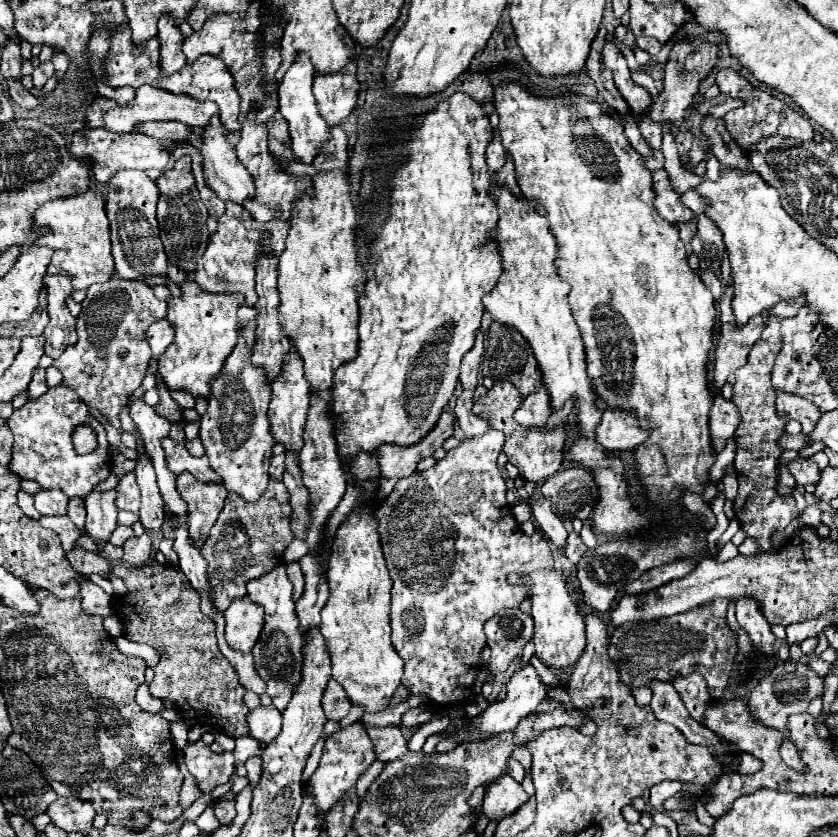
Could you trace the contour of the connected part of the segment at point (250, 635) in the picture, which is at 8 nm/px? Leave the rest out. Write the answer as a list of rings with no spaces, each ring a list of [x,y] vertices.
[[[243,596],[235,598],[223,616],[227,644],[239,652],[251,652],[263,628],[263,606]]]

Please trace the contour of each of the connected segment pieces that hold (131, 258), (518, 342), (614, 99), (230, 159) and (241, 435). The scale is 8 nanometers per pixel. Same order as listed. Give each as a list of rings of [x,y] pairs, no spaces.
[[[123,170],[109,180],[105,212],[111,228],[111,254],[115,260],[115,272],[119,278],[145,280],[147,276],[165,276],[167,256],[159,238],[159,224],[155,218],[155,206],[159,200],[159,188],[141,170]]]
[[[493,322],[487,332],[487,344],[485,344],[485,352],[481,356],[481,372],[483,372],[483,376],[489,376],[491,380],[511,382],[513,386],[517,386],[517,390],[523,396],[539,390],[539,386],[543,384],[539,364],[535,360],[531,346],[527,344],[527,340],[515,328],[503,326],[499,322]]]
[[[601,28],[599,34],[595,36],[595,42],[591,44],[591,52],[589,52],[589,58],[587,58],[585,68],[587,68],[587,76],[595,82],[597,90],[599,90],[599,96],[625,118],[629,114],[627,102],[623,102],[623,96],[619,94],[619,90],[615,90],[611,70],[607,70],[603,66],[603,62],[601,62],[601,50],[603,50],[605,36],[607,36],[607,30]]]
[[[213,116],[213,118],[209,120],[209,124],[203,128],[201,140],[203,140],[203,146],[201,146],[201,156],[203,156],[201,168],[203,168],[205,184],[217,194],[217,198],[221,198],[223,202],[225,202],[225,200],[231,200],[231,202],[235,202],[235,204],[245,204],[247,200],[255,198],[253,178],[251,178],[251,174],[247,172],[247,168],[237,160],[237,156],[235,156],[235,146],[231,146],[231,144],[225,140],[225,134],[223,134],[219,116]]]
[[[239,338],[221,372],[209,382],[209,408],[201,416],[199,438],[205,446],[209,466],[219,474],[229,492],[239,494],[247,502],[255,502],[269,482],[269,460],[275,444],[267,406],[271,400],[271,386],[263,366],[251,362],[251,348],[245,338]]]

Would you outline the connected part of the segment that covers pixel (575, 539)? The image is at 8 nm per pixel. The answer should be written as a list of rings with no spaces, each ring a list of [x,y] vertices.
[[[571,532],[571,534],[569,534],[569,538],[567,538],[567,550],[565,550],[567,558],[575,564],[575,562],[585,554],[585,552],[587,552],[587,546],[583,544],[581,536],[579,536],[577,532]]]

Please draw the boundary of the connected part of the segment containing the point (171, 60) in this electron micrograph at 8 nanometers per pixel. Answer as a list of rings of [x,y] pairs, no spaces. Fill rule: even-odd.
[[[163,12],[157,22],[157,28],[159,28],[159,40],[161,40],[161,70],[163,70],[163,74],[181,70],[187,64],[187,60],[181,50],[185,38],[183,38],[179,26],[171,18],[171,14]]]

